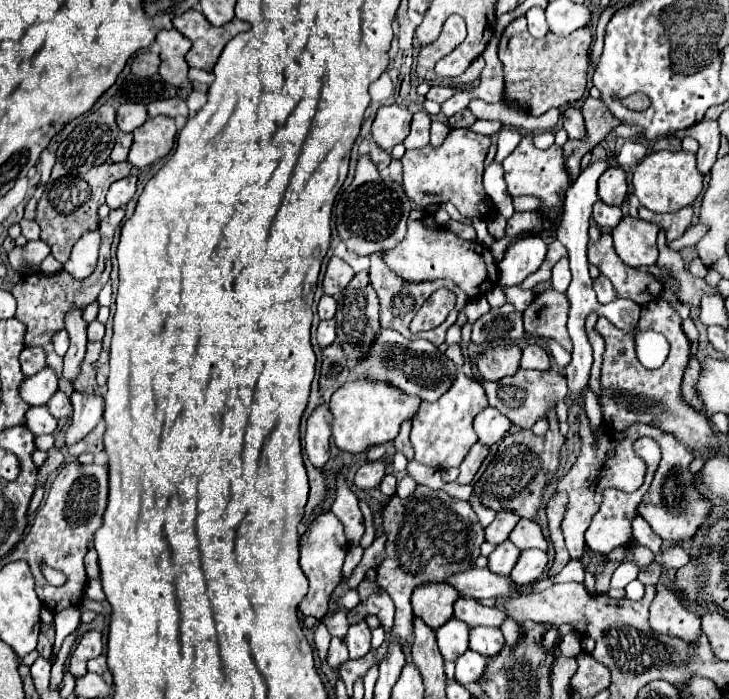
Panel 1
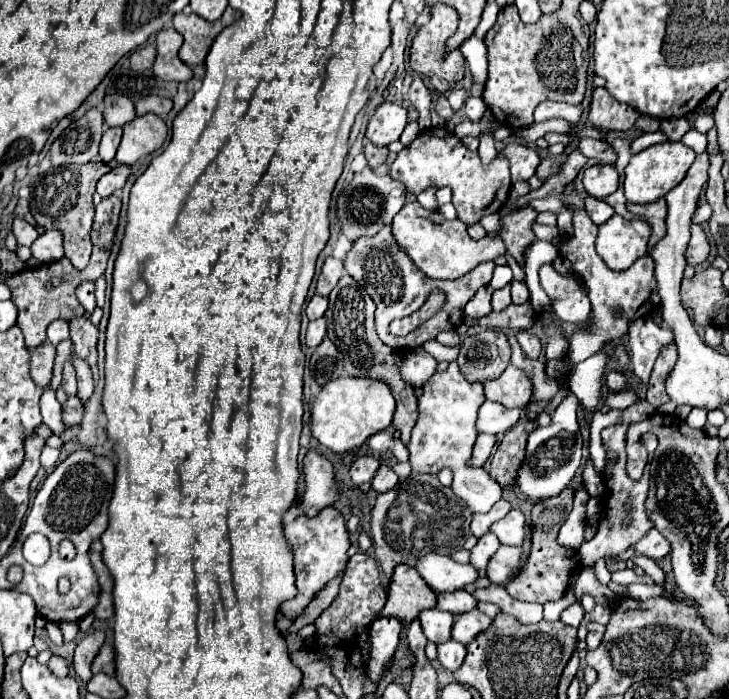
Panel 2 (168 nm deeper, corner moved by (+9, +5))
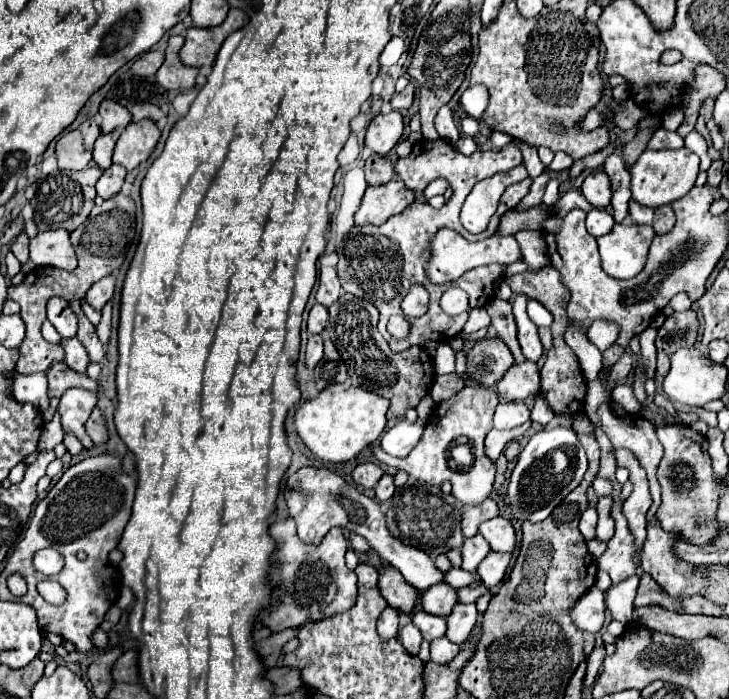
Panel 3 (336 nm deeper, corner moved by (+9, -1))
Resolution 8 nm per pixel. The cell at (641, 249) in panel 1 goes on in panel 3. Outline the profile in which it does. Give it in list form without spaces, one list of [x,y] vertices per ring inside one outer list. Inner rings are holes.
[[[616,224],[612,232],[598,238],[602,270],[612,278],[634,278],[646,264],[654,236],[650,226]]]

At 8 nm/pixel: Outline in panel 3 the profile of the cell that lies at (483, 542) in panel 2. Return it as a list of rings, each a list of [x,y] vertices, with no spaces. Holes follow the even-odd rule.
[[[476,534],[464,540],[460,552],[462,552],[462,568],[474,572],[482,562],[482,558],[486,558],[486,554],[490,552],[490,546],[486,546],[486,540],[480,534]]]

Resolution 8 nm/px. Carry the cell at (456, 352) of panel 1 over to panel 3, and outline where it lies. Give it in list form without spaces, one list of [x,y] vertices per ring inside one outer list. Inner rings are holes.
[[[450,374],[450,376],[436,376],[434,386],[430,390],[430,396],[434,400],[434,404],[438,406],[442,400],[448,400],[450,396],[458,394],[464,388],[464,382],[458,374]]]

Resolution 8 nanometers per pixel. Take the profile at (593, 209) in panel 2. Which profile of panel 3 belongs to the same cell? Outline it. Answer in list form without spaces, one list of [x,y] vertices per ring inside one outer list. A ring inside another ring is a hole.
[[[594,208],[594,210],[588,212],[586,228],[588,228],[588,232],[590,232],[594,238],[608,234],[608,232],[614,228],[614,224],[616,224],[614,218],[612,218],[606,210],[598,210],[598,208]]]

